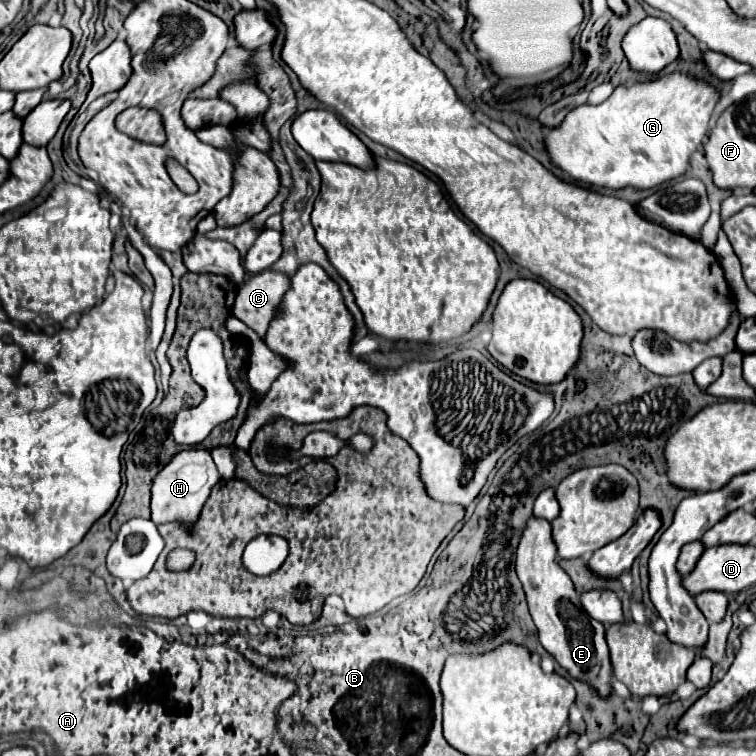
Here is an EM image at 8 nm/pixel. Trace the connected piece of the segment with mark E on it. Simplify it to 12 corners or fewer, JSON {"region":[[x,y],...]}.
{"region":[[531,516],[515,570],[543,648],[597,696],[613,694],[605,626]]}

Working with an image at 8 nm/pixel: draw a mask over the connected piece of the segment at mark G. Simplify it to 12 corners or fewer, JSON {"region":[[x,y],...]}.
{"region":[[685,72],[617,86],[547,134],[601,188],[685,174],[719,90]]}

